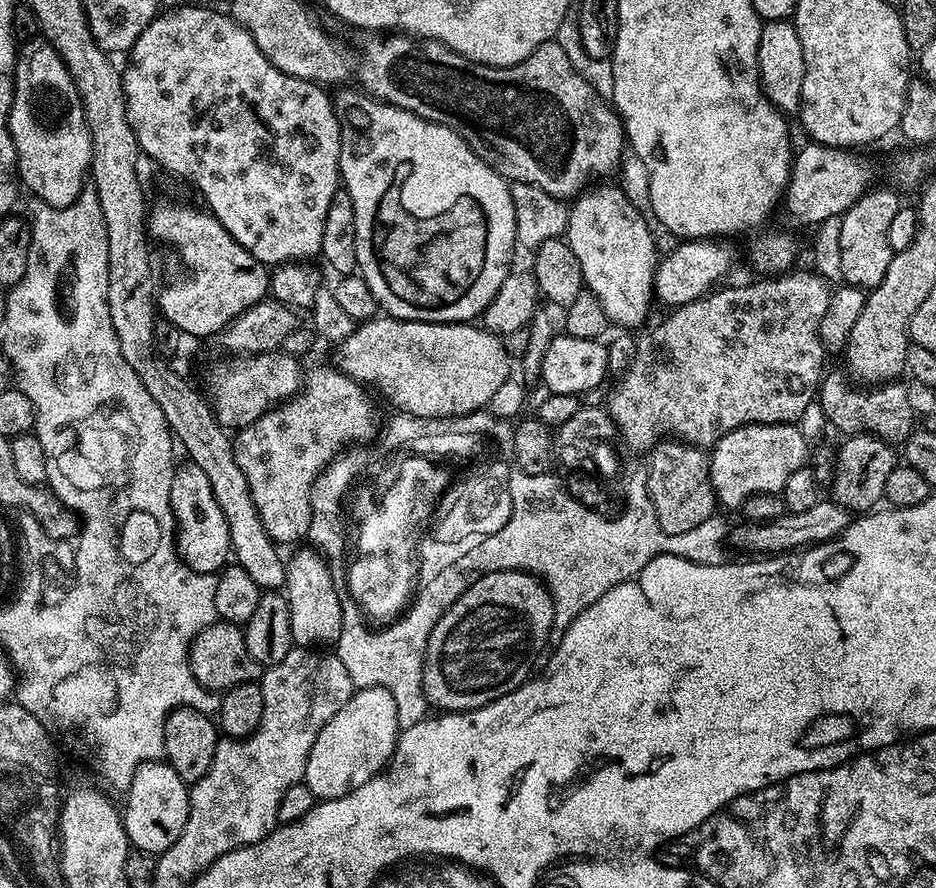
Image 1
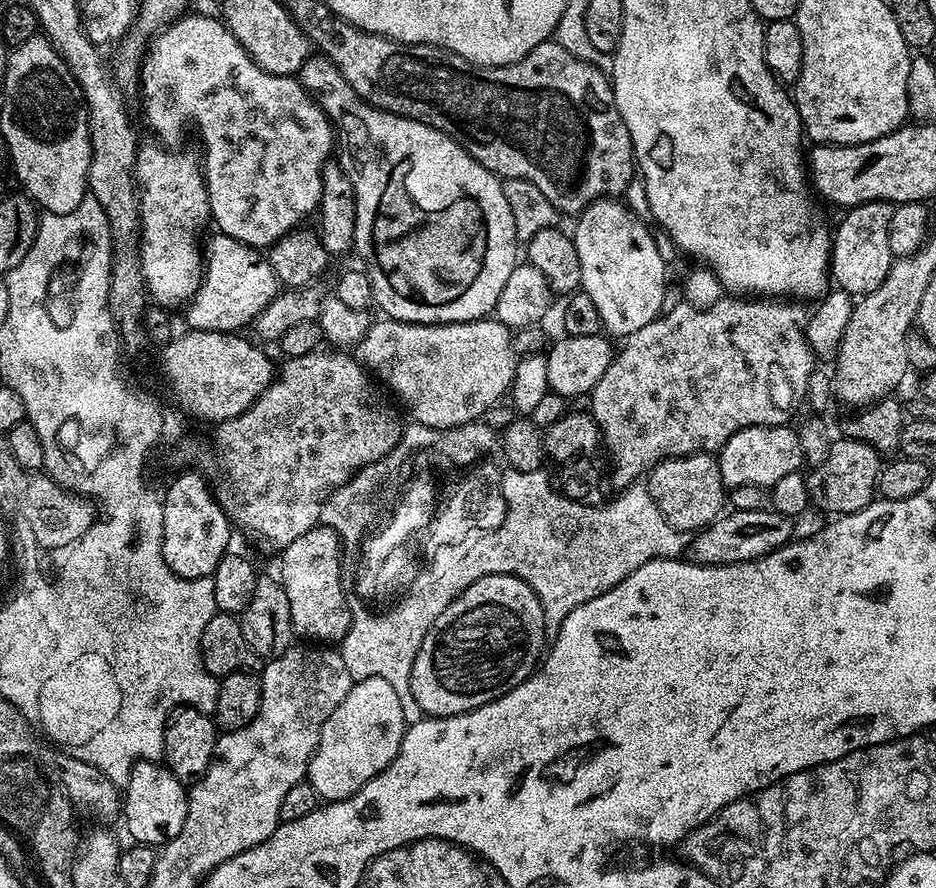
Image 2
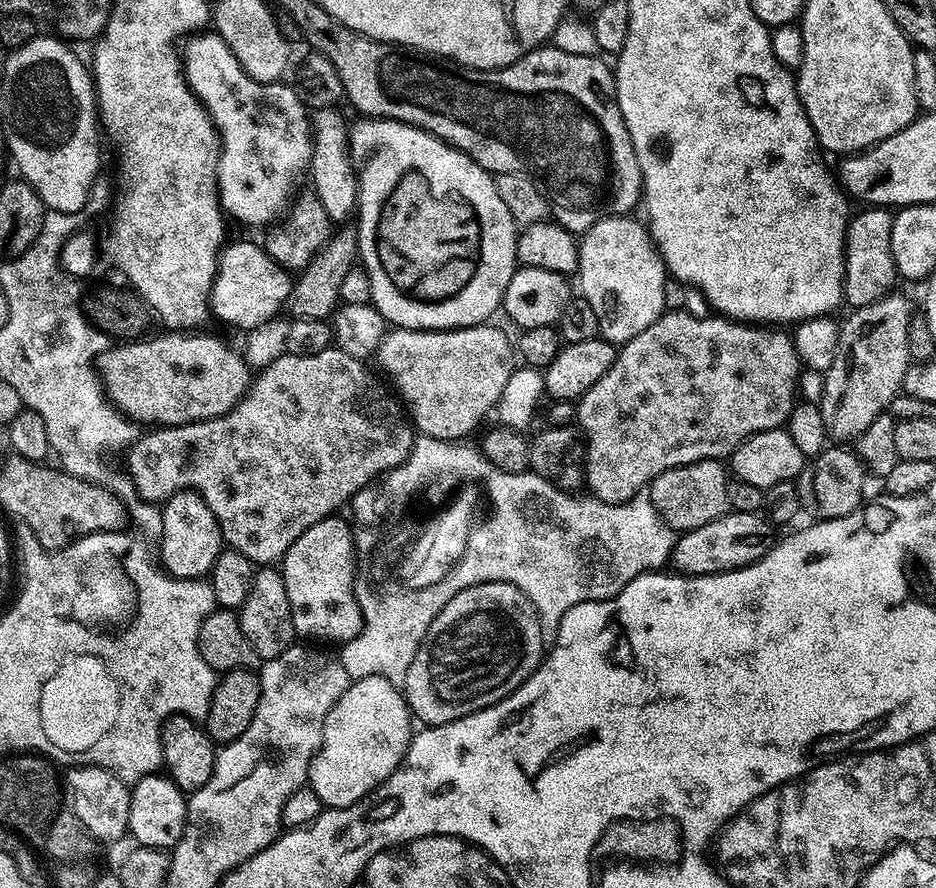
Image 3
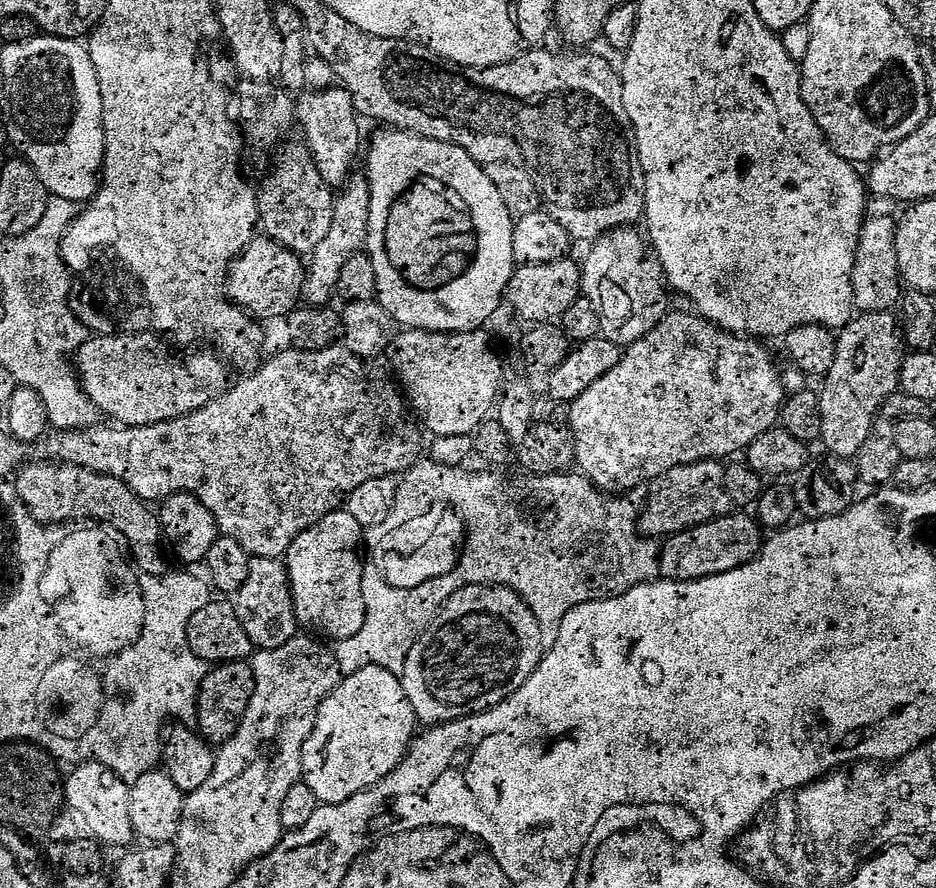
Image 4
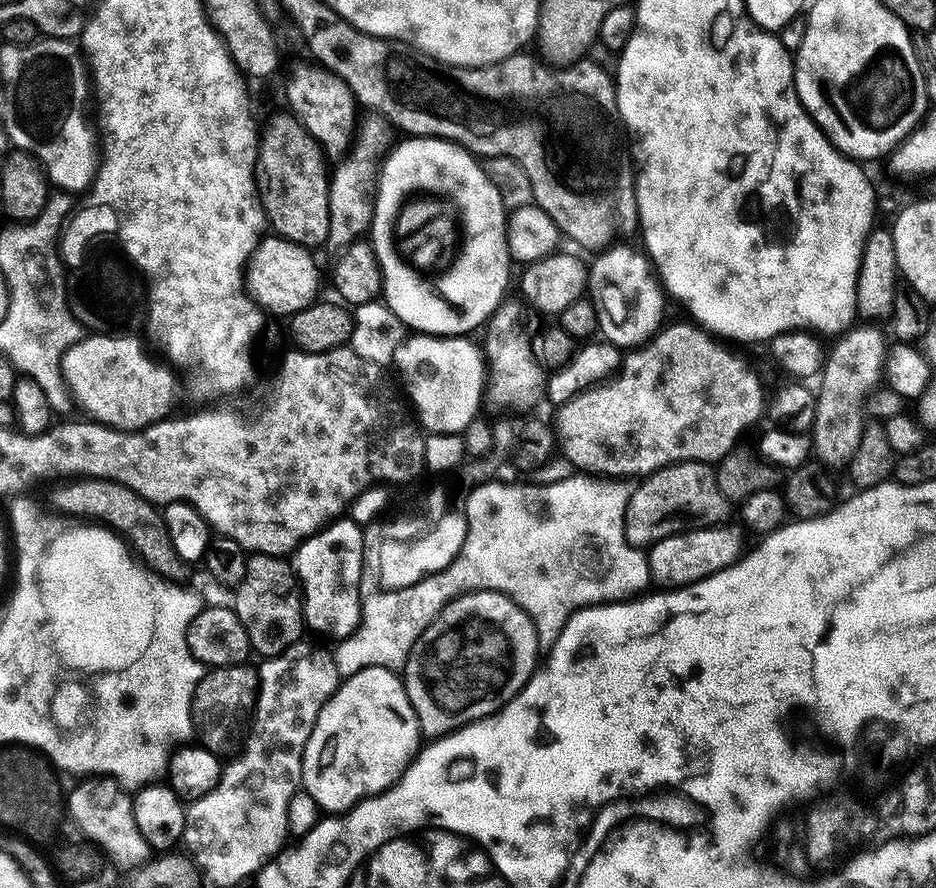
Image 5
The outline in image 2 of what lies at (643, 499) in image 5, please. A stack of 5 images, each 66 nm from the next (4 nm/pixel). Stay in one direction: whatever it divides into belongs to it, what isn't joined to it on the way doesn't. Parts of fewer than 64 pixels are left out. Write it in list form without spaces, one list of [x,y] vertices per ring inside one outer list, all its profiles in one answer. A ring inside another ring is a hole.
[[[697,452],[695,456],[670,456],[661,460],[647,473],[646,487],[662,518],[666,518],[668,525],[677,532],[695,534],[719,520],[726,508],[726,485],[720,477],[720,461],[706,452]]]

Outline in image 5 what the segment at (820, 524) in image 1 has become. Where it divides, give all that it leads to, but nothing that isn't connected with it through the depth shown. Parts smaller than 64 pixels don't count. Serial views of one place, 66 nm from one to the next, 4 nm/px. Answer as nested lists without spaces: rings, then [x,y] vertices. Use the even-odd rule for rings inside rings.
[[[696,526],[691,530],[676,532],[651,545],[646,552],[651,583],[664,590],[684,588],[687,584],[705,580],[708,576],[736,563],[745,551],[745,533],[739,527],[728,527]]]

